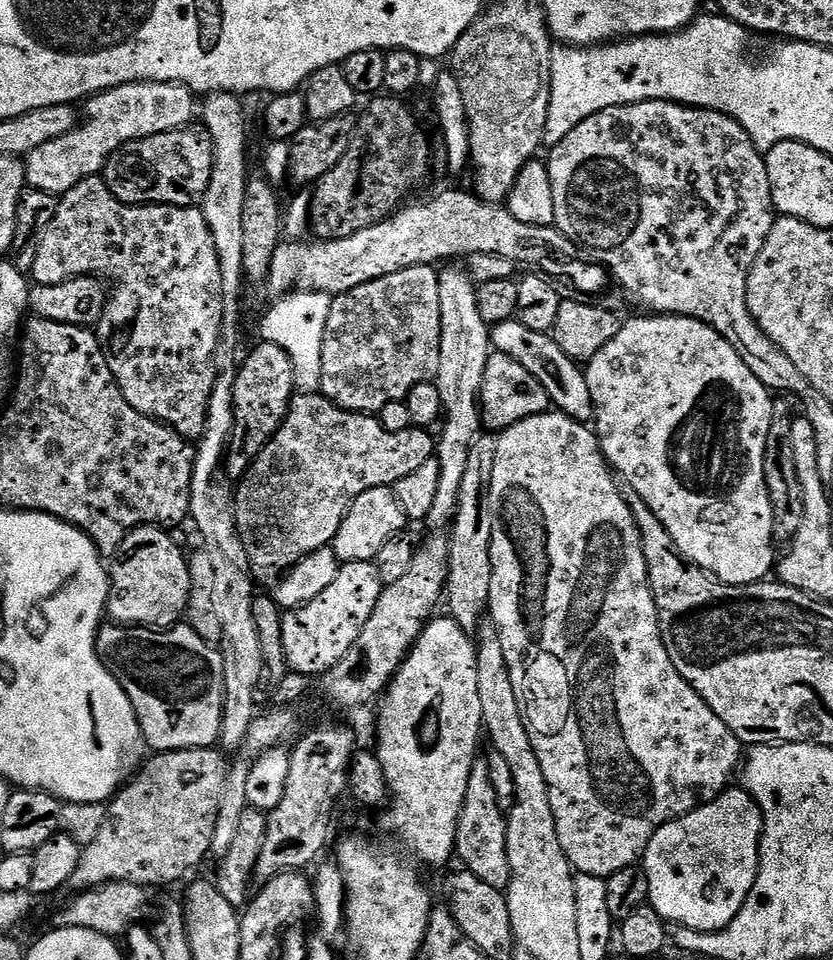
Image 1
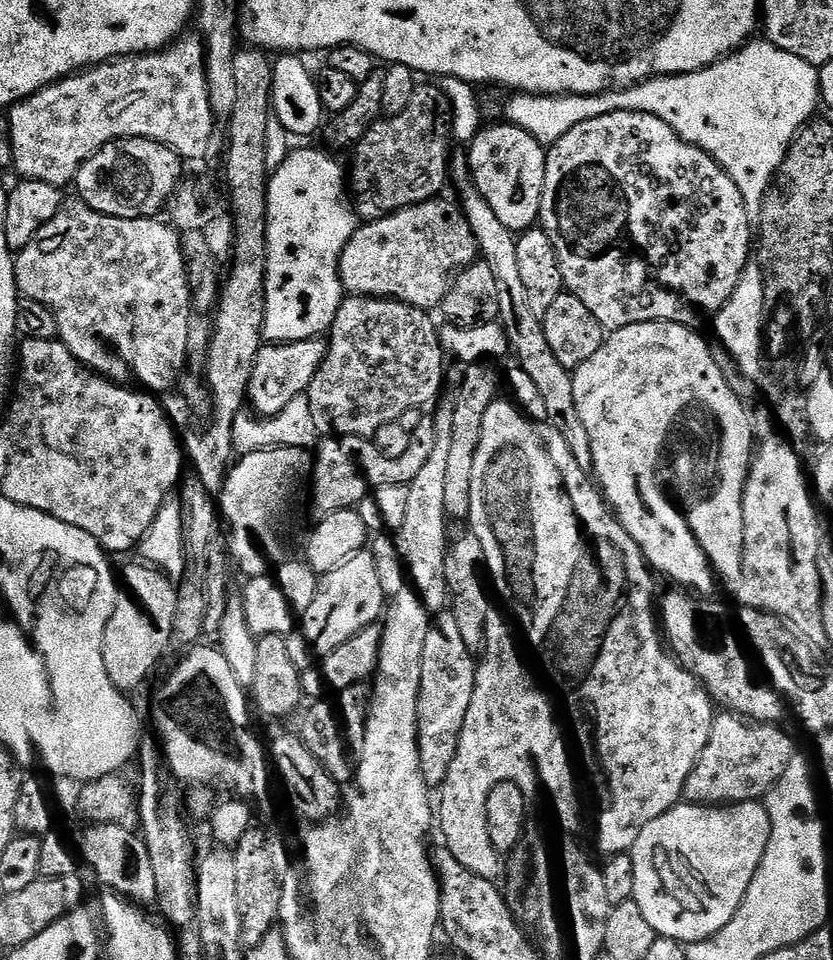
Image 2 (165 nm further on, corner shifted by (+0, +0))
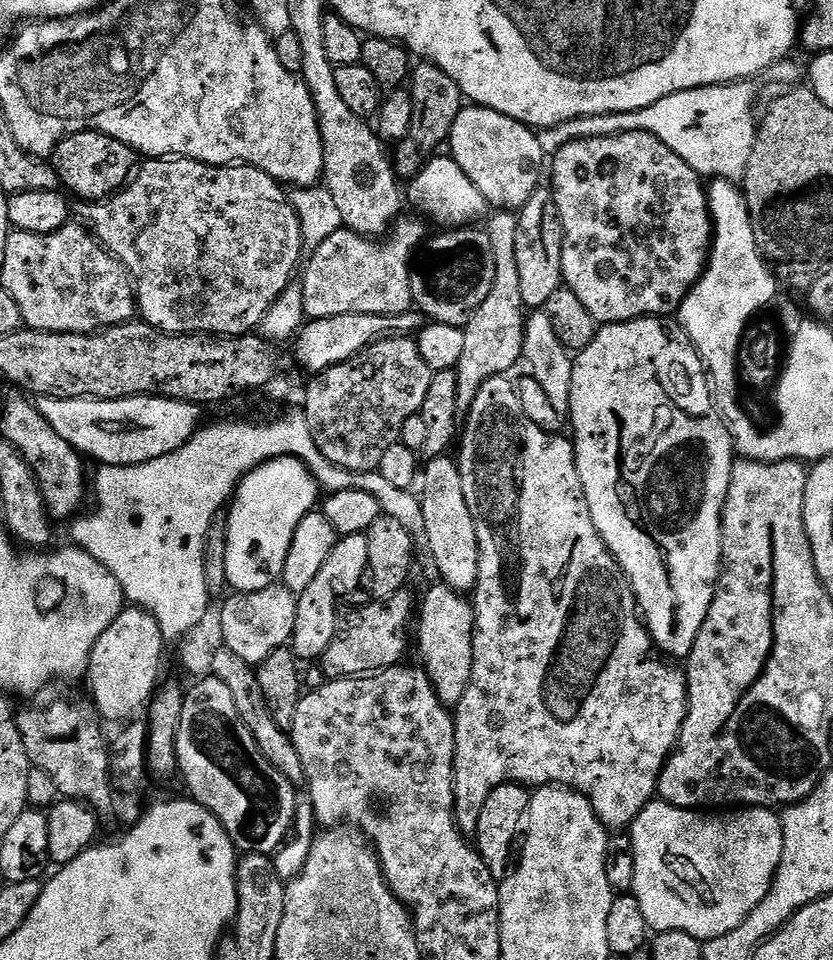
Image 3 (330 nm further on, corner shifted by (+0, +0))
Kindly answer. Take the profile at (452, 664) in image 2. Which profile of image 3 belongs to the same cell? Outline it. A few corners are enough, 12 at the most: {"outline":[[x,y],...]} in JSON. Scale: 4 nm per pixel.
{"outline":[[436,582],[420,656],[438,698],[455,706],[472,681],[476,609]]}

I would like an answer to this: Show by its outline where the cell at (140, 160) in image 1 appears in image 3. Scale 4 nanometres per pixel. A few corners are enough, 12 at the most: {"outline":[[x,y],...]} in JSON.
{"outline":[[101,132],[66,138],[56,177],[80,202],[115,196],[138,168]]}

